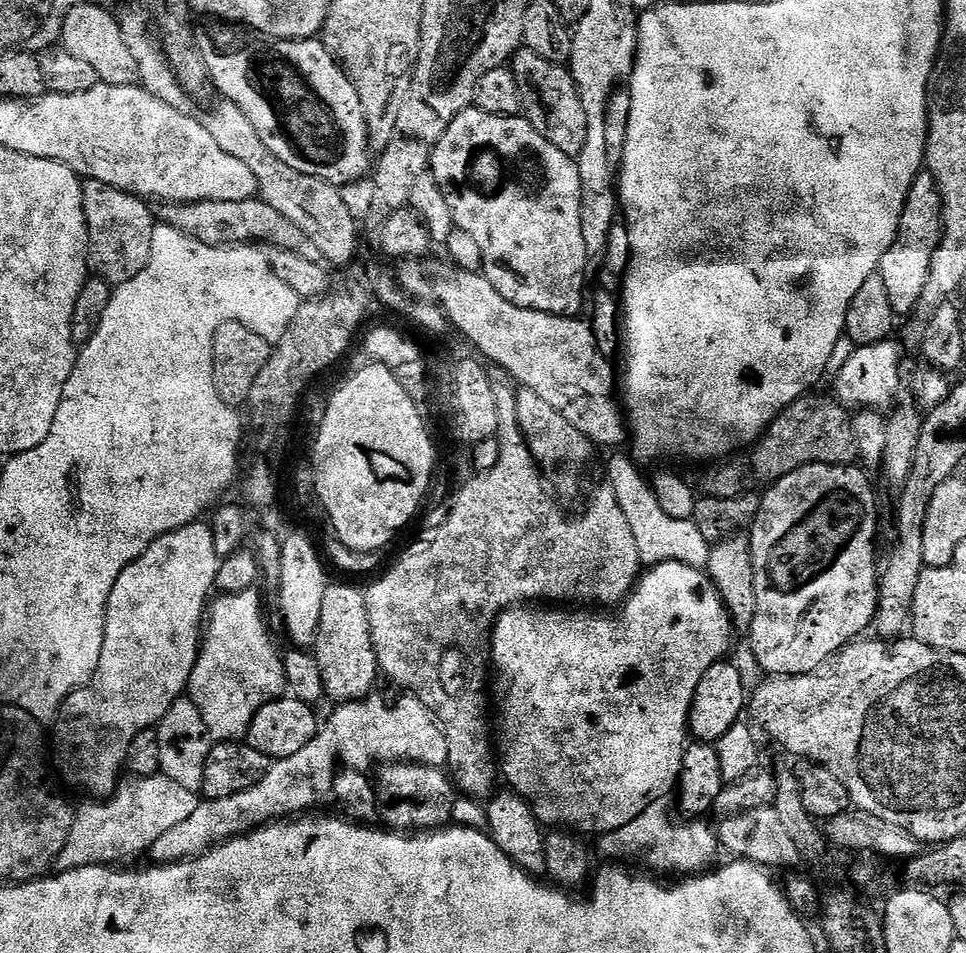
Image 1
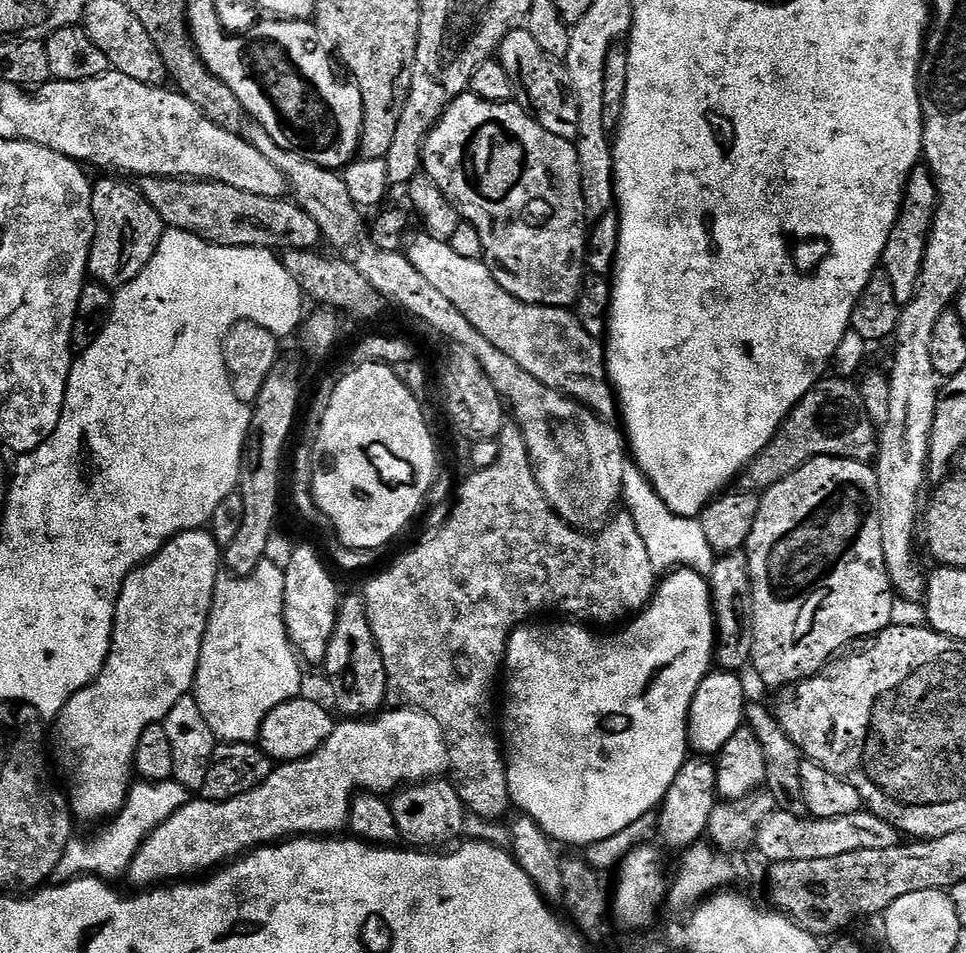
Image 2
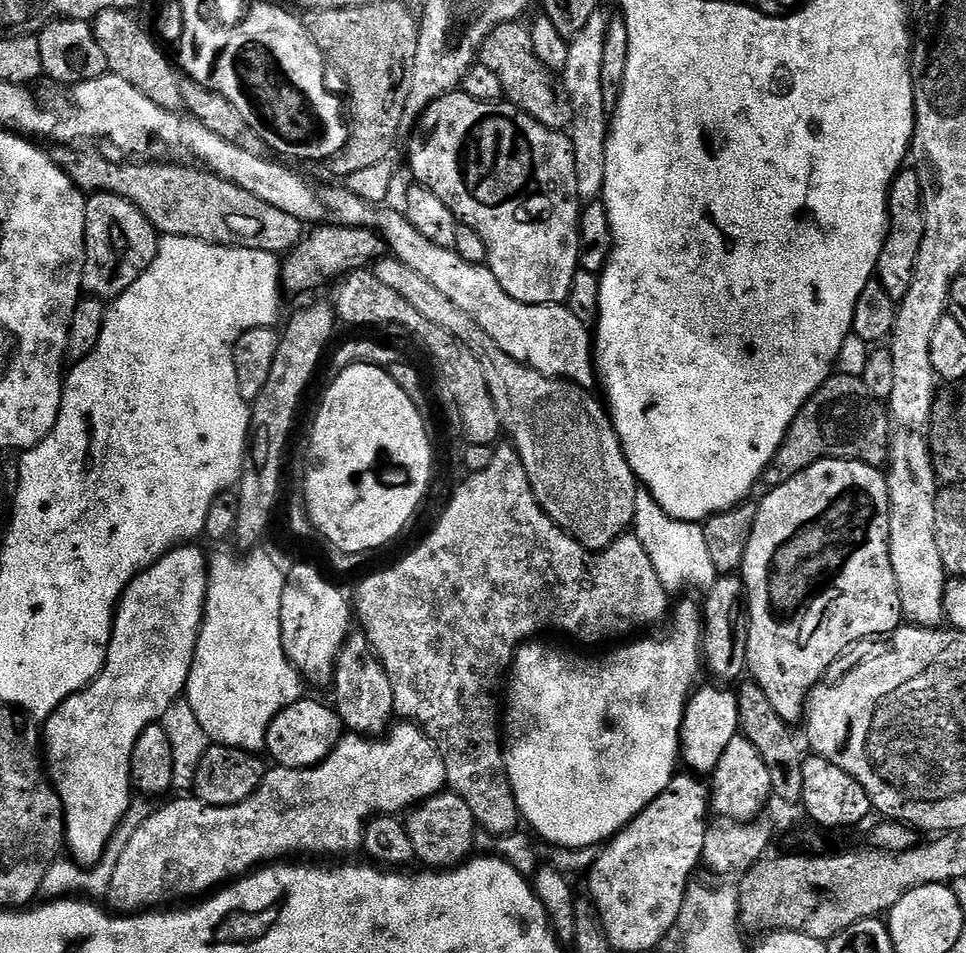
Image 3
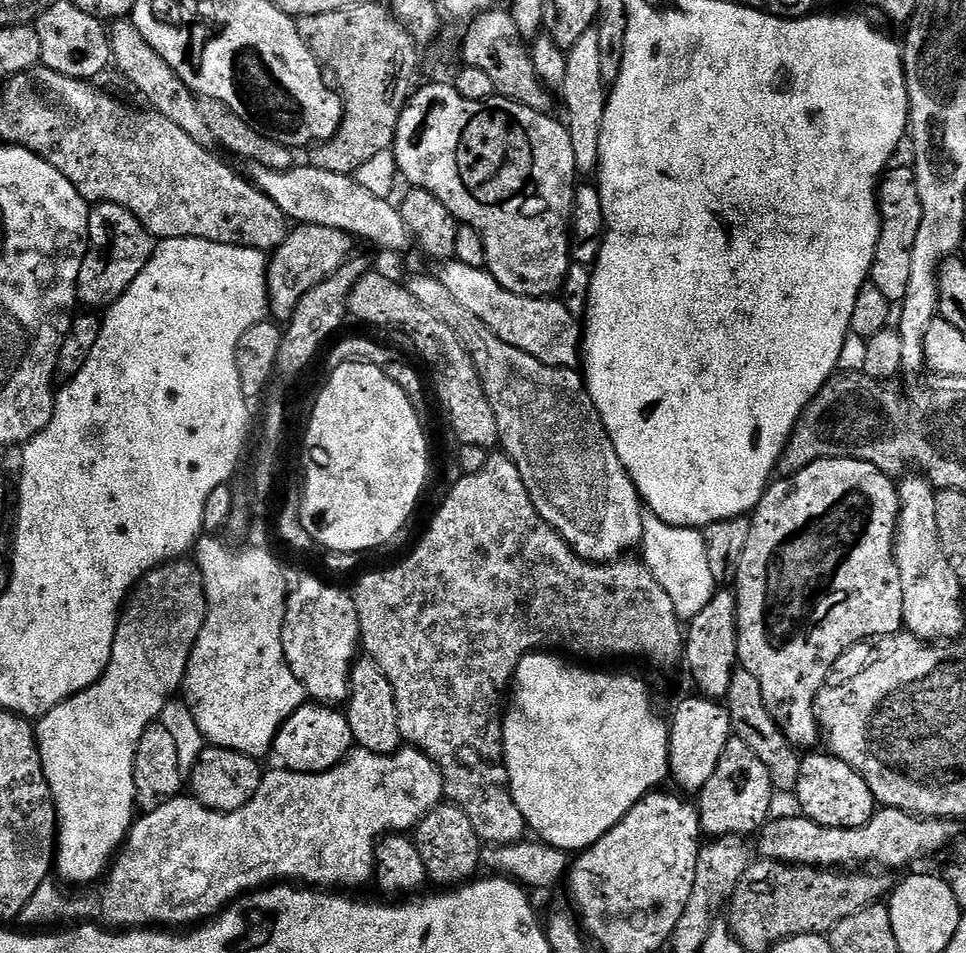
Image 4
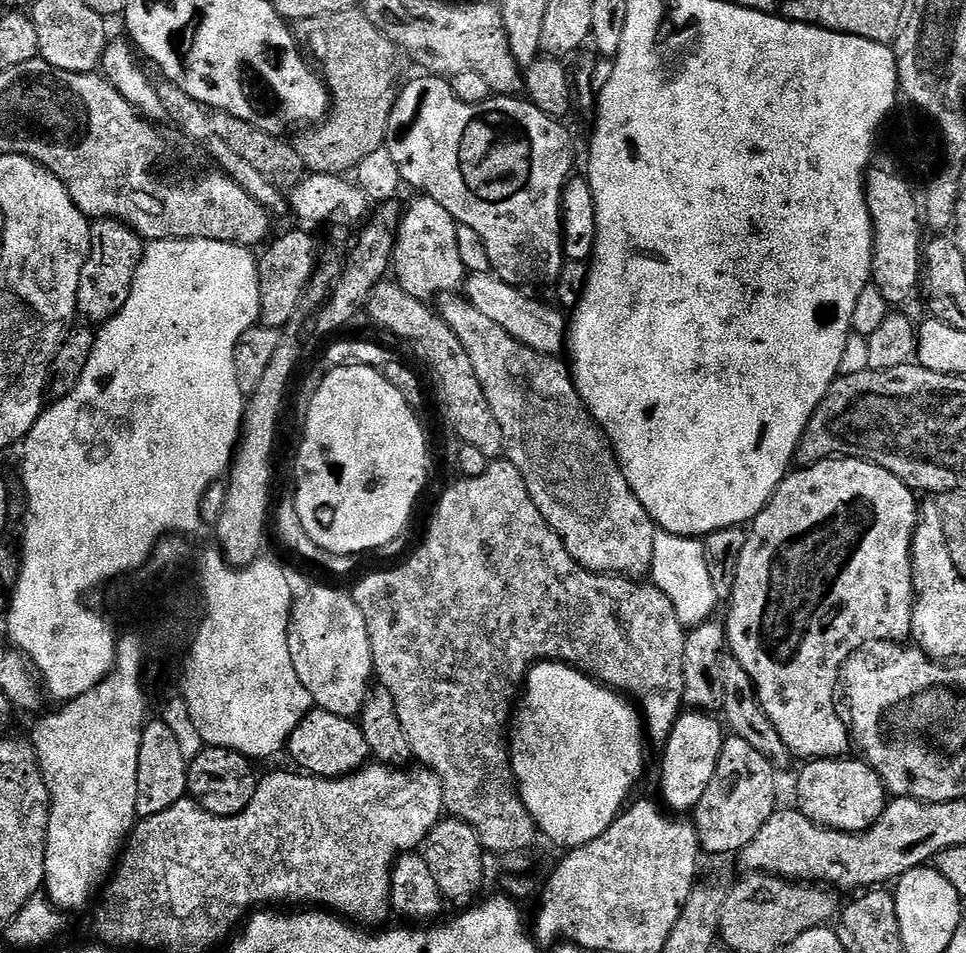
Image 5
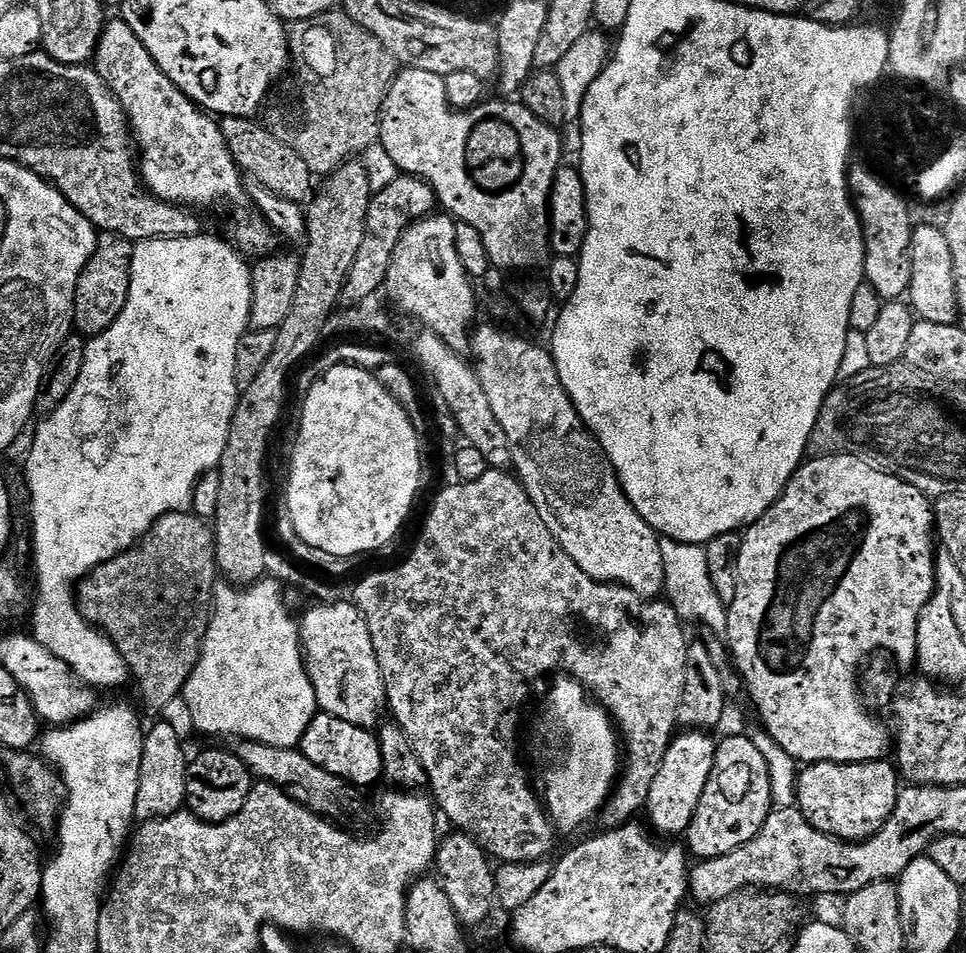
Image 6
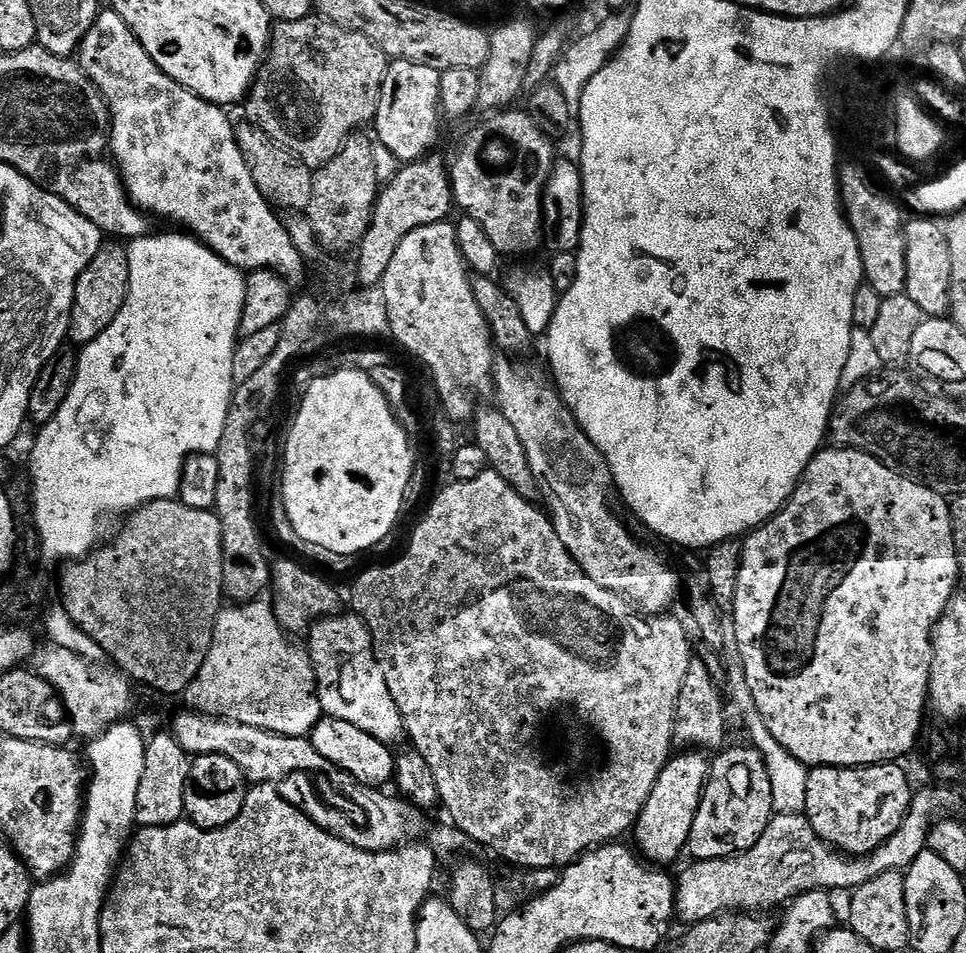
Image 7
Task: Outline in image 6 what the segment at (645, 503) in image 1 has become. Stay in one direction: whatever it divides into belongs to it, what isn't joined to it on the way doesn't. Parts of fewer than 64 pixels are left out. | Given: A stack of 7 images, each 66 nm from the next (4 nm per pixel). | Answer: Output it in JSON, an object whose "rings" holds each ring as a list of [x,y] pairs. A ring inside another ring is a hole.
{"rings":[[[661,539],[662,562],[664,563],[663,595],[667,603],[680,615],[681,621],[689,625],[702,624],[703,629],[716,636],[727,637],[728,609],[714,591],[710,582],[710,566],[706,566],[706,550],[699,544],[683,544],[677,540]]]}

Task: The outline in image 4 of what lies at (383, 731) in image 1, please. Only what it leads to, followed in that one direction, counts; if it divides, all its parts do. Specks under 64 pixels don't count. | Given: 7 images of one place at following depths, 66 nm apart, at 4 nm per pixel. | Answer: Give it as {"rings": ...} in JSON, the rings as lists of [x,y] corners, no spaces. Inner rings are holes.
{"rings":[[[411,746],[401,747],[399,752],[394,752],[390,756],[367,752],[365,748],[356,748],[348,753],[348,757],[343,762],[328,772],[289,772],[283,766],[277,769],[277,772],[265,771],[260,777],[258,794],[254,794],[254,798],[250,798],[246,806],[233,812],[215,812],[199,804],[191,795],[181,794],[166,802],[166,806],[158,806],[158,810],[143,813],[133,823],[132,829],[128,832],[128,839],[122,845],[122,851],[115,857],[103,881],[104,892],[99,893],[103,923],[112,930],[144,930],[149,926],[180,930],[185,926],[199,926],[211,920],[213,916],[220,915],[232,901],[239,900],[241,896],[265,886],[275,885],[277,882],[299,882],[301,885],[315,886],[320,890],[356,890],[352,888],[360,888],[363,884],[371,885],[376,871],[376,844],[380,841],[380,837],[404,834],[415,829],[420,819],[445,799],[444,779],[438,766],[426,753]]]}

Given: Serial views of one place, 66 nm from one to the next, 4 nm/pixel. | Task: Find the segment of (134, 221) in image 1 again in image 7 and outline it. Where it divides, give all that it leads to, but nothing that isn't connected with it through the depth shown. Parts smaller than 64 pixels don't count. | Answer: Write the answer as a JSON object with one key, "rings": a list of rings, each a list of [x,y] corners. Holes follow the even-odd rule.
{"rings":[[[120,242],[101,243],[98,254],[82,270],[74,290],[74,306],[68,323],[68,340],[73,345],[83,346],[94,342],[98,334],[106,331],[106,326],[118,318],[118,310],[126,302],[126,294],[130,290],[130,258],[128,249]]]}

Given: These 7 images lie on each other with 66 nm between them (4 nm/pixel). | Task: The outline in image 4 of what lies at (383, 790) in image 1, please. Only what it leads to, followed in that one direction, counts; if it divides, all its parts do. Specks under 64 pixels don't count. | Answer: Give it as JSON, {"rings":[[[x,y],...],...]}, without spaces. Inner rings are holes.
{"rings":[[[441,802],[434,810],[427,812],[414,829],[414,839],[433,885],[459,886],[471,881],[479,873],[476,871],[481,871],[480,835],[474,830],[474,822],[470,822],[467,814],[451,802]]]}

